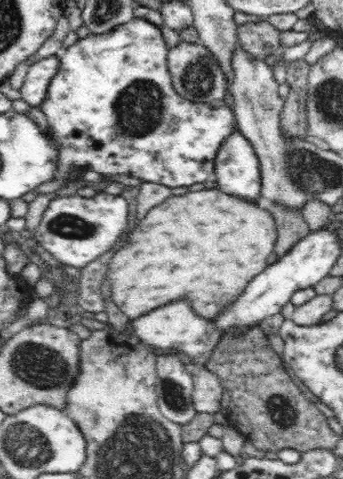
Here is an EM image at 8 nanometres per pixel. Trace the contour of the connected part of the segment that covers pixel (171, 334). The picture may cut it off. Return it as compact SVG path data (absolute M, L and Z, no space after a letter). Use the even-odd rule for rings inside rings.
M176 300L176 302L170 302L162 308L156 308L144 316L132 320L132 328L134 328L136 337L144 345L155 346L162 348L162 350L176 348L179 352L190 356L194 365L198 365L198 367L206 366L214 347L222 339L222 333L218 328L215 328L215 323L194 314L188 300Z

